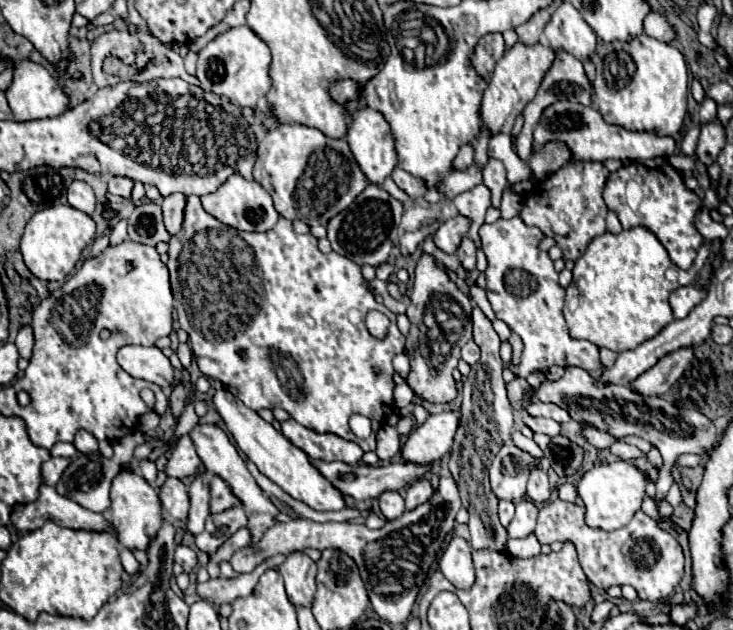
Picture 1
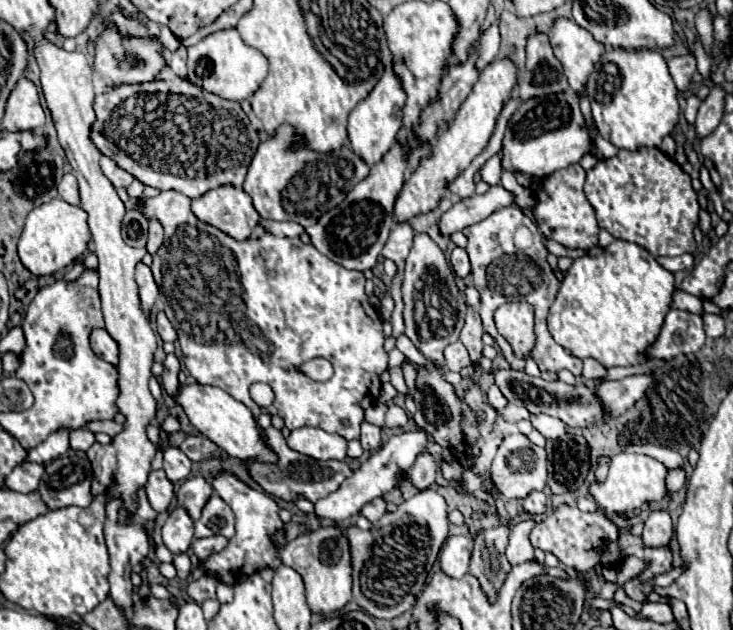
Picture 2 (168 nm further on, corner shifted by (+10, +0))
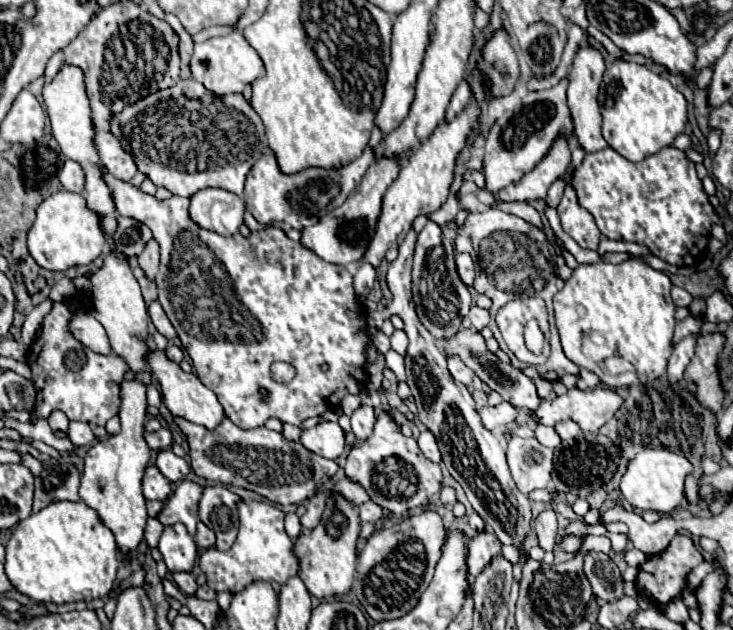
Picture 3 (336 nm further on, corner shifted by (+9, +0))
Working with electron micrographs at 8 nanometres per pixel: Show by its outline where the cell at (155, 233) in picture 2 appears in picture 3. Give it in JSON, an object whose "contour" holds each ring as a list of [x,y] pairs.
{"contour":[[[152,239],[152,241],[148,241],[146,249],[138,255],[138,265],[146,273],[146,277],[150,281],[154,281],[154,277],[158,273],[158,263],[160,263],[160,259],[158,259],[158,243]]]}

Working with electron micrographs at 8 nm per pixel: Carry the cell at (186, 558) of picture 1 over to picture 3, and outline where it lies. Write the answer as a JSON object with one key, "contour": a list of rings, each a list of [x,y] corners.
{"contour":[[[174,573],[172,577],[174,577],[174,581],[176,581],[176,585],[180,587],[182,593],[186,593],[186,595],[194,595],[196,593],[198,585],[196,585],[196,579],[190,573]]]}

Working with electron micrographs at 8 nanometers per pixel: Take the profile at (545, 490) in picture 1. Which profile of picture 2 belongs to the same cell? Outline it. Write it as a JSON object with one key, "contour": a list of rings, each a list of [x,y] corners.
{"contour":[[[543,491],[529,493],[529,497],[523,499],[523,509],[529,515],[541,515],[541,513],[545,513],[545,509],[547,509],[547,497],[545,497],[545,493]]]}

